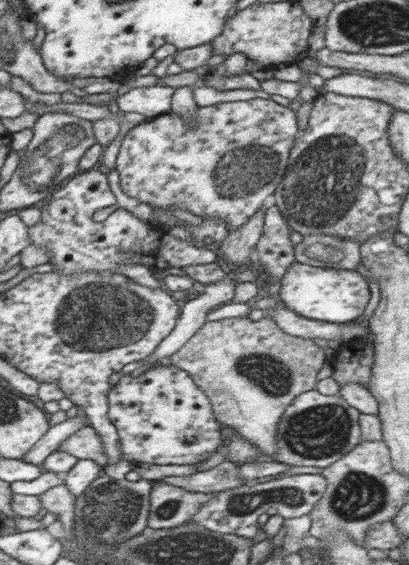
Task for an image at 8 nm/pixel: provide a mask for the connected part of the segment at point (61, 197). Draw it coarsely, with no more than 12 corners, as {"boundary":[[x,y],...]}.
{"boundary":[[107,185],[61,186],[28,227],[54,271],[215,262],[207,247],[117,207]]}

